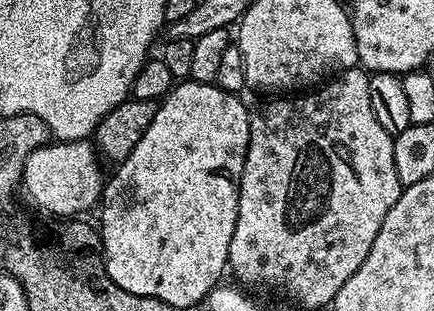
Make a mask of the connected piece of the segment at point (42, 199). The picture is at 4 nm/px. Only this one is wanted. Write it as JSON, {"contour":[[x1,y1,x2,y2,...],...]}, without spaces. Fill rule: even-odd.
{"contour":[[89,140,59,141,42,145,28,159,22,168,21,188,42,209,55,213,61,219,82,215,85,209,99,204,104,184,100,153]]}

